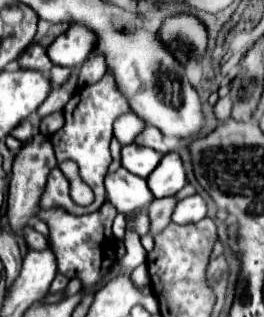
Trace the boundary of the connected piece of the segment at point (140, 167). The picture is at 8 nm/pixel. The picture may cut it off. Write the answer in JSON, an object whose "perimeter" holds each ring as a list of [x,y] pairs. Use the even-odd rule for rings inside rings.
{"perimeter":[[[138,144],[122,146],[122,166],[132,174],[148,178],[152,170],[158,166],[158,162],[160,162],[160,156],[152,148],[144,148]]]}

